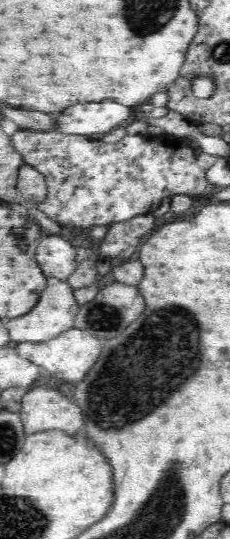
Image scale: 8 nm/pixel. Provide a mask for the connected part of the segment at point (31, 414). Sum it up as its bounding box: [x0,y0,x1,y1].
[17,382,84,433]

